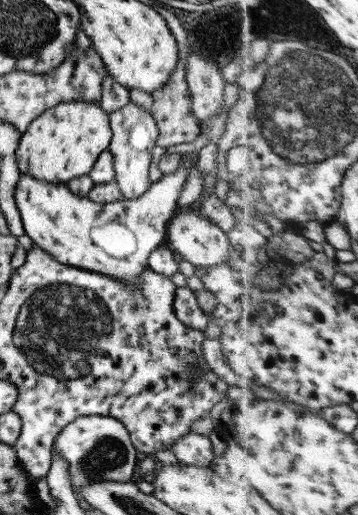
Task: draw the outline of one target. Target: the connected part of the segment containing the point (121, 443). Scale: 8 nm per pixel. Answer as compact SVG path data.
M83 415L66 424L54 441L54 451L68 463L72 487L76 496L90 481L128 482L136 467L137 449L131 443L122 422L110 416Z

